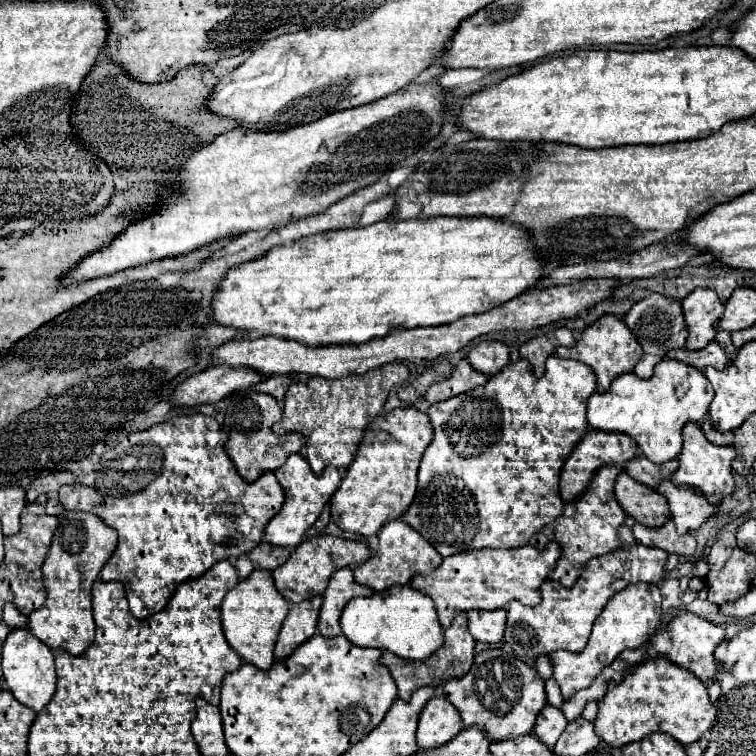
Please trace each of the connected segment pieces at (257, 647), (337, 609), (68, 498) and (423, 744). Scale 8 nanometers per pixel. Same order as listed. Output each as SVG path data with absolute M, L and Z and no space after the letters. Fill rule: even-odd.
M254 570L248 578L240 580L222 602L222 628L230 646L256 668L268 670L274 662L274 644L282 622L290 610L290 602L276 590L268 570Z
M340 568L336 574L332 574L328 588L324 590L324 604L318 618L318 632L322 636L338 636L340 634L340 614L348 600L356 596L370 596L372 590L366 586L360 586L350 568Z
M66 484L60 488L60 502L66 510L84 510L90 512L96 502L100 502L100 494L92 486L82 484Z
M434 696L420 714L416 740L420 748L436 748L450 742L462 728L456 708L444 696Z

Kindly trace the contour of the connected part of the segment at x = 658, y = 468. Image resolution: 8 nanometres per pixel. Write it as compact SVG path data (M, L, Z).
M638 454L634 460L630 460L626 464L626 472L634 480L638 480L638 482L650 486L650 488L656 488L664 478L670 478L670 474L676 470L676 466L678 466L678 460L670 460L670 462L664 462L664 464L654 464L644 454Z

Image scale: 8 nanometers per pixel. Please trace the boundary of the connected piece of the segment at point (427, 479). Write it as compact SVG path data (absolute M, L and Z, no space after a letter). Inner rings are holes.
M550 356L546 360L546 372L544 372L544 376L536 378L532 374L530 364L522 358L518 362L510 362L508 366L504 366L504 370L494 374L484 386L474 388L474 390L470 390L466 394L458 394L456 398L448 398L448 400L430 404L428 418L430 418L432 428L434 428L434 440L430 442L430 446L426 448L426 452L422 456L420 470L418 470L418 492L414 496L414 502L410 504L406 514L402 516L402 520L406 524L410 524L414 530L418 530L444 558L452 556L452 554L458 554L458 552L472 550L472 548L516 548L516 546L528 544L528 540L544 524L552 522L564 510L564 502L562 502L560 492L558 492L558 474L560 474L560 468L562 468L564 460L572 452L572 448L580 442L580 438L588 430L586 402L588 402L588 398L590 398L590 394L594 390L596 390L596 376L594 376L592 368L588 368L586 364L582 364L578 360L566 360L566 358Z

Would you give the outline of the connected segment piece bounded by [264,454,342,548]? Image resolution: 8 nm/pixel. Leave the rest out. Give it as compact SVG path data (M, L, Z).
M290 454L288 460L284 462L284 466L280 466L276 472L276 478L280 482L280 486L284 488L286 500L282 510L268 522L268 526L264 528L264 538L266 542L272 542L274 546L286 546L286 548L294 548L302 542L304 532L316 522L316 518L320 516L324 504L330 500L330 496L338 490L340 486L340 472L336 466L326 466L322 470L322 474L314 474L306 462L304 456L300 454Z

